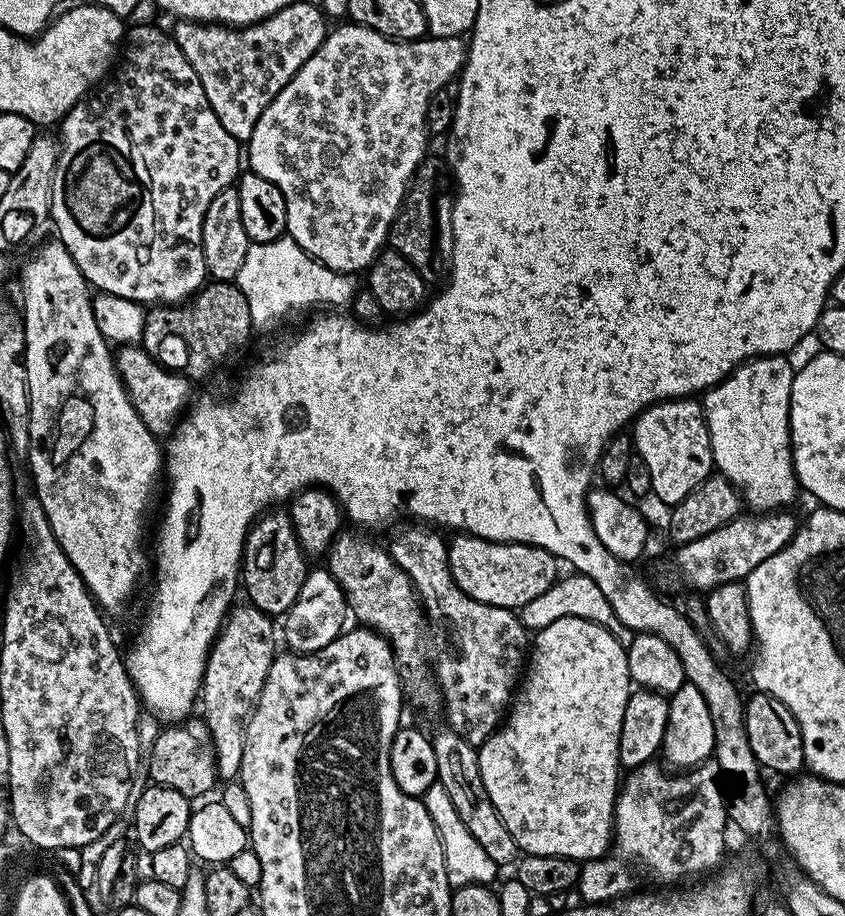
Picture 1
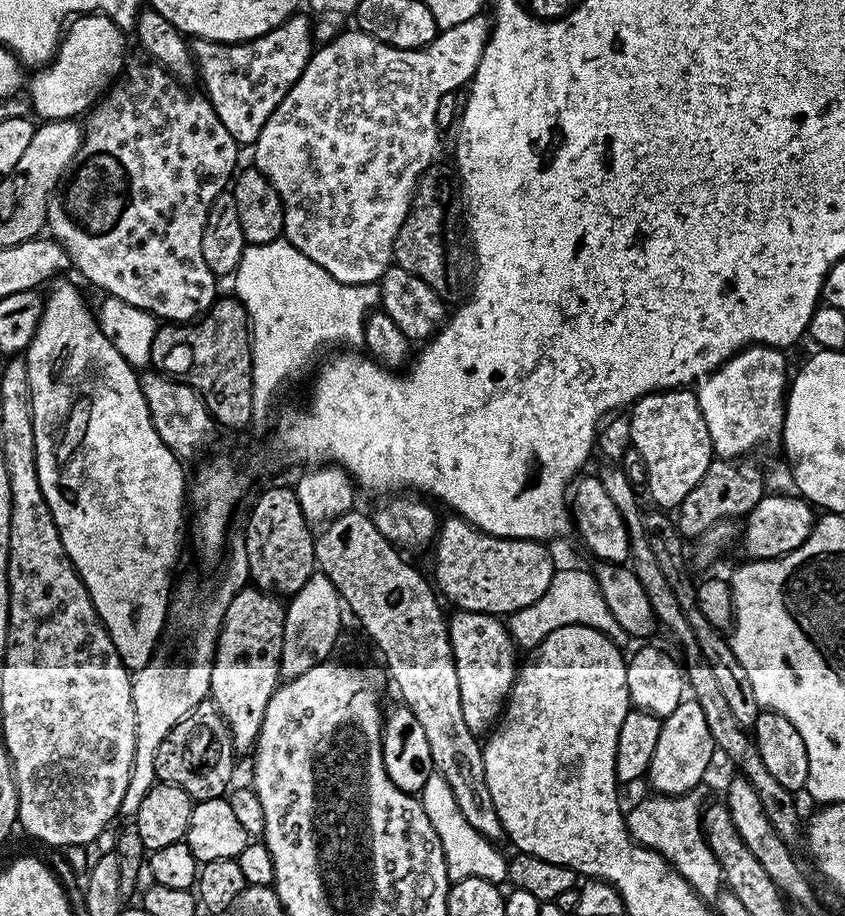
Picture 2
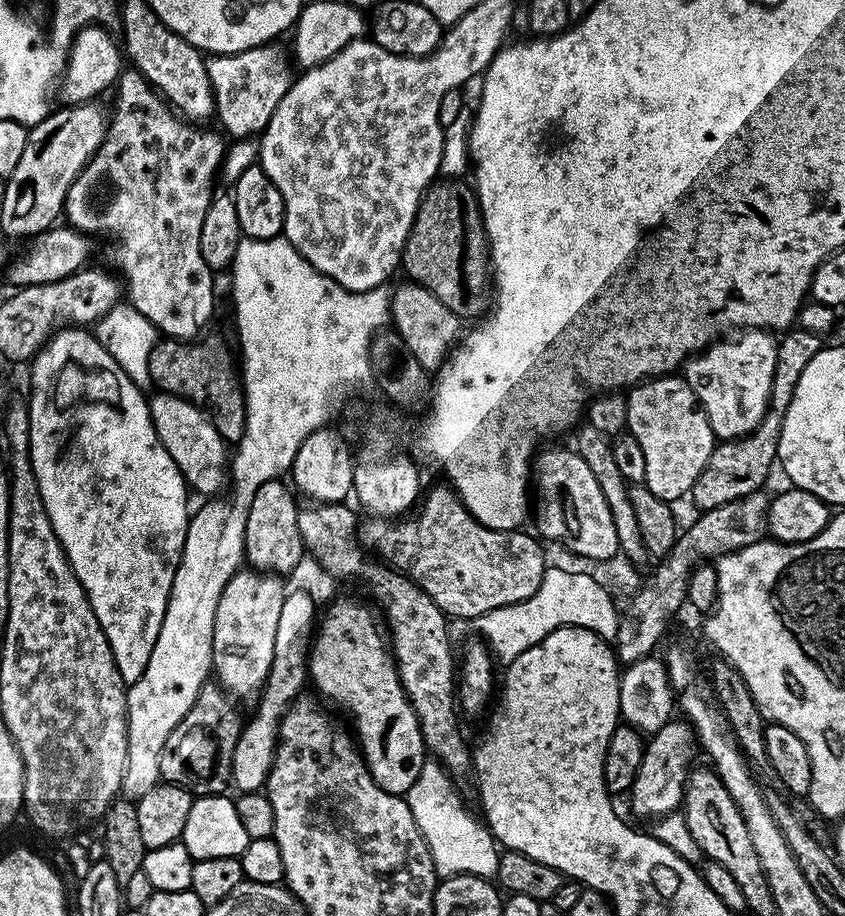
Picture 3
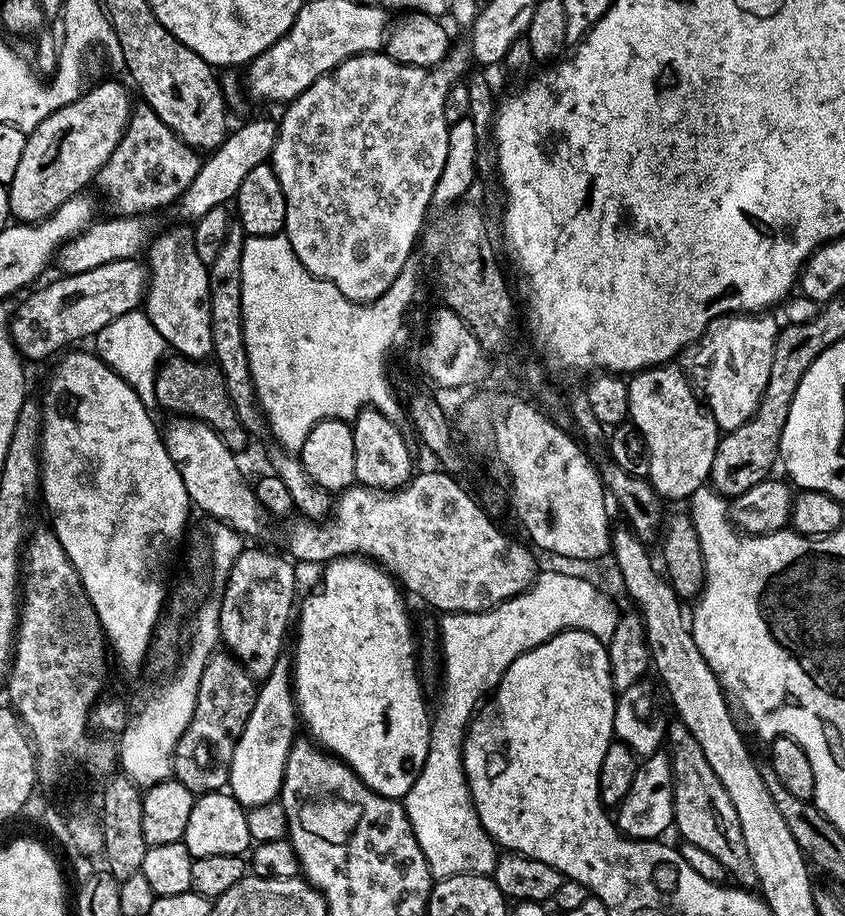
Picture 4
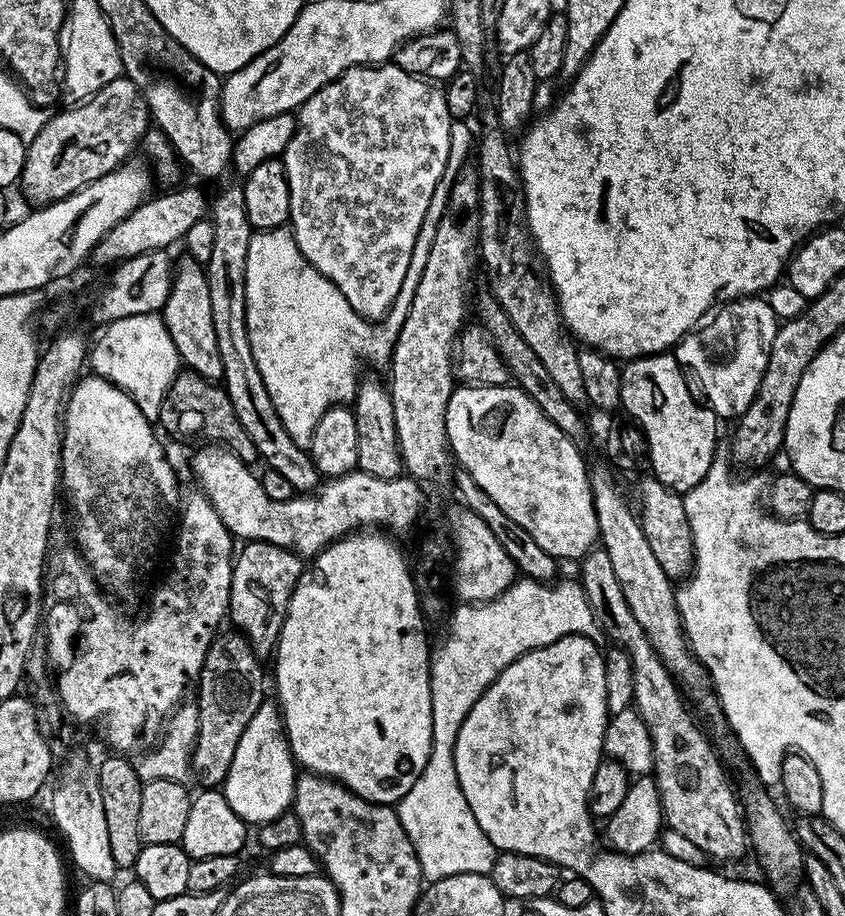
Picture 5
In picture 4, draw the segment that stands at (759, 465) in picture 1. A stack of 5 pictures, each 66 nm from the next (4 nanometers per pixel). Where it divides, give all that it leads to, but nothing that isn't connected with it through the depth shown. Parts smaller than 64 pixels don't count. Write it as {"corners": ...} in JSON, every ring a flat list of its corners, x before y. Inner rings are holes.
{"corners":[[720,314,708,323,703,336,694,344,688,345,682,353,683,371,689,381,700,380,699,391,703,403,711,412,717,429,729,432,742,422,746,422,758,410,758,402,762,398,762,390,766,390,766,378,770,378,770,362,774,358,774,342,778,331,778,323,772,314]]}

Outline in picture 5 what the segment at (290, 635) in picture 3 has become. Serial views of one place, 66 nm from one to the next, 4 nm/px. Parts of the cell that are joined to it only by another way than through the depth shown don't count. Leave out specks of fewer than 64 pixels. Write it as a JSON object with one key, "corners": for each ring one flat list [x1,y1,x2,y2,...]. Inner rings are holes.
{"corners":[[272,702,260,704,246,730,242,730,242,738,238,738,234,762,230,762,228,777,222,785,230,810,234,810,234,814,249,826,261,826,278,819,291,809,297,775,298,765,292,758,279,707]]}

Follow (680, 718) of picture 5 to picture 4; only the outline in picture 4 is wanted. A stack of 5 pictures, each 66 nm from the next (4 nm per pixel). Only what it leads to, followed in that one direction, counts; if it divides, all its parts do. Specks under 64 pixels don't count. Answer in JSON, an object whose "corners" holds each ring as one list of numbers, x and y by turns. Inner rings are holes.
{"corners":[[676,722,666,733,666,751,672,757,672,818,675,831,680,831,679,839,712,854,725,867,727,875,732,880,736,879,733,881,737,885,748,890,755,889,756,871,752,865,750,850,746,850,746,838,742,838,742,822,738,822,738,810,734,810,734,802,730,802,726,786,718,782,718,774,710,770,710,762,706,762,702,746,694,742,694,734,690,734,684,724]]}

